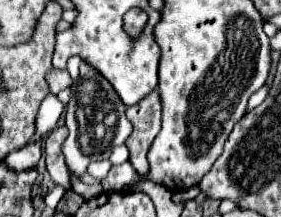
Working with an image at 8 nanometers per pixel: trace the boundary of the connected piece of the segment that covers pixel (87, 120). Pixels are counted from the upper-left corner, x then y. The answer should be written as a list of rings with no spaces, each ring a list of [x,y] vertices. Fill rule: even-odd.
[[[81,62],[81,74],[73,82],[65,124],[69,128],[69,136],[63,144],[63,154],[69,172],[75,172],[79,176],[87,170],[91,162],[109,158],[111,150],[123,144],[133,130],[131,122],[125,116],[125,104],[121,102],[121,98],[115,94],[111,84],[101,74],[95,74],[95,70],[91,70],[91,66],[87,66],[85,62]]]

